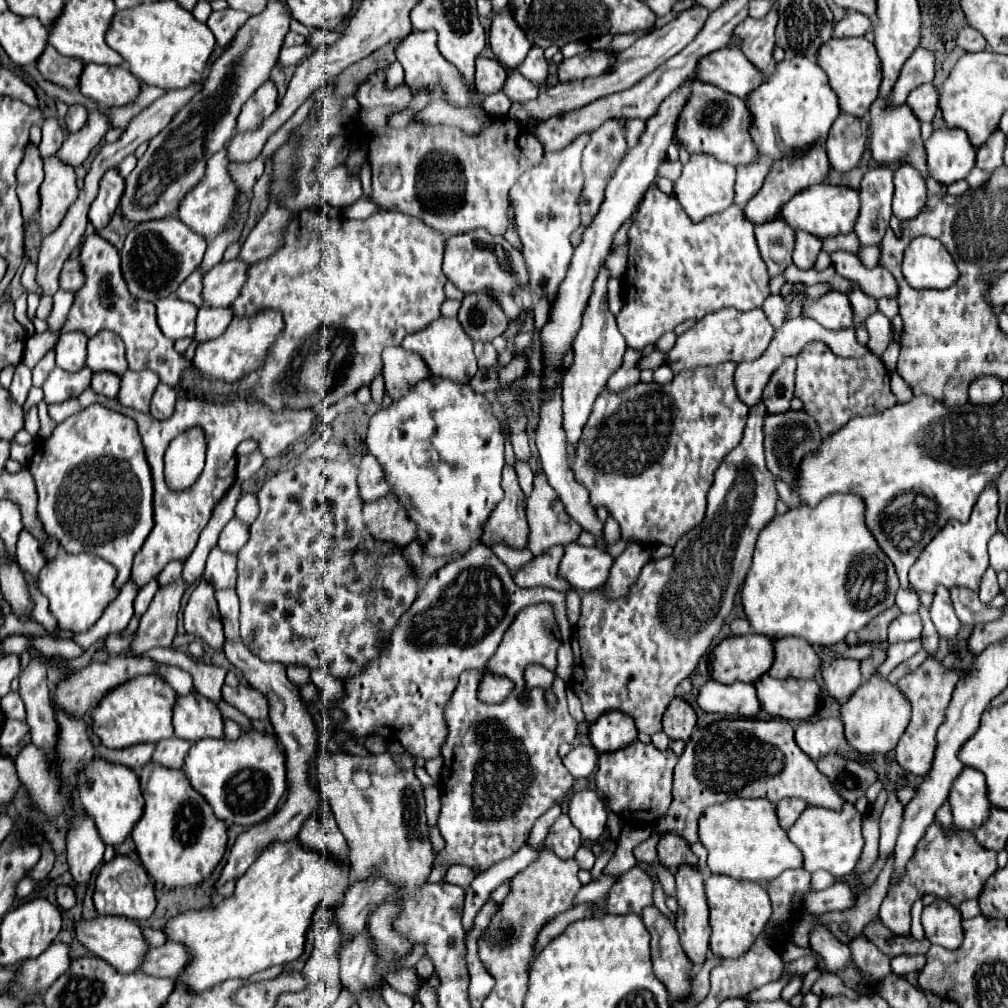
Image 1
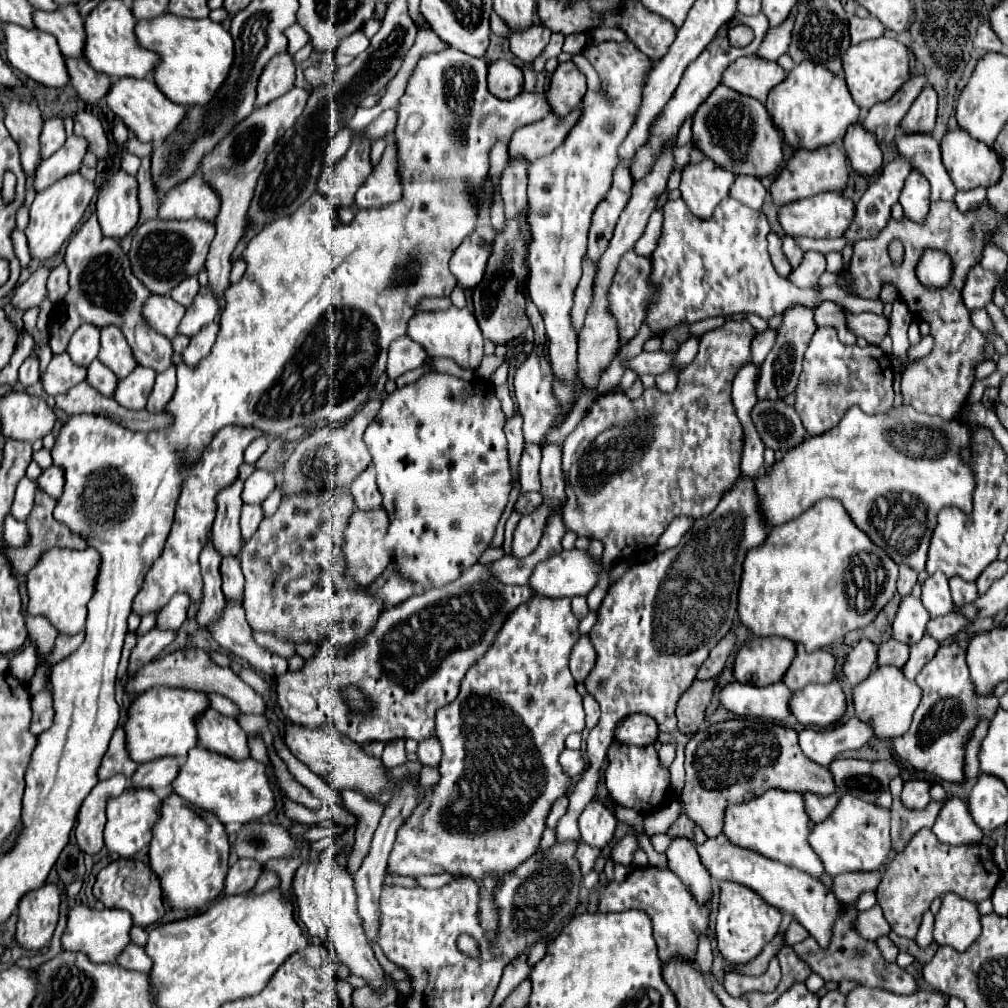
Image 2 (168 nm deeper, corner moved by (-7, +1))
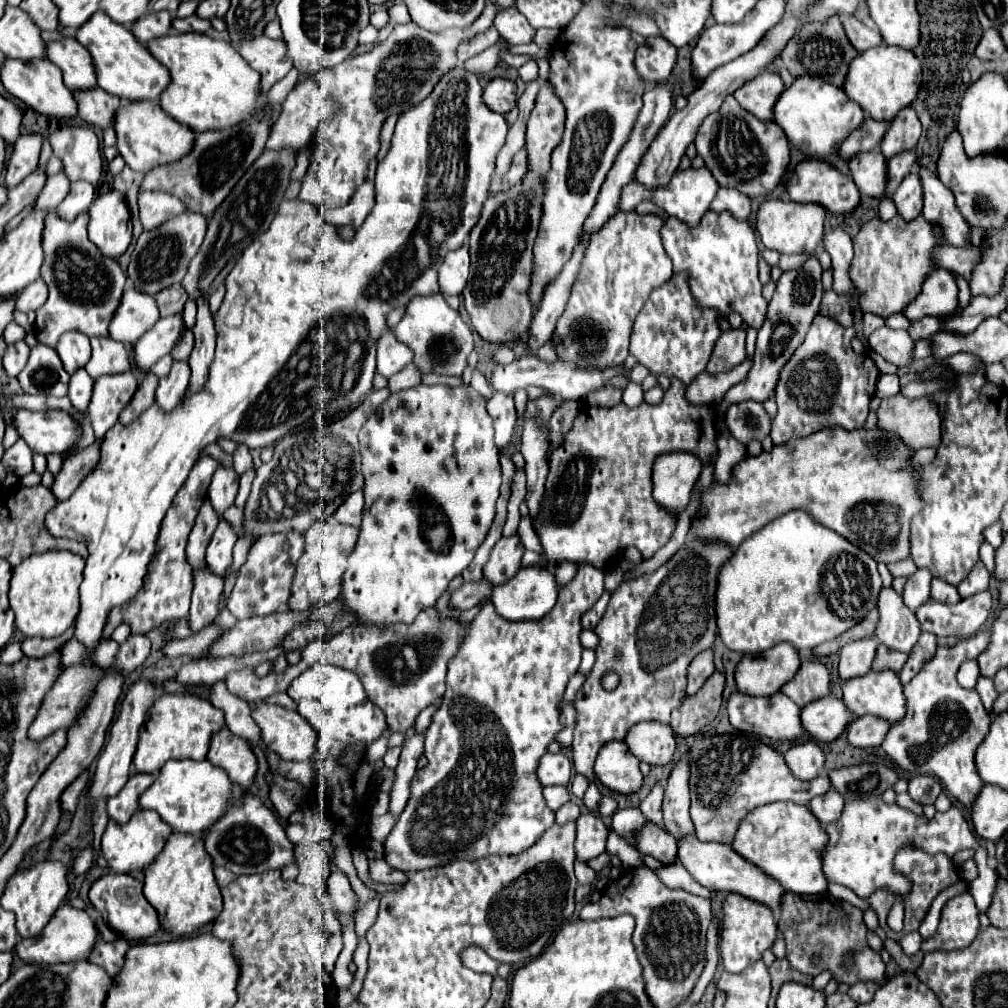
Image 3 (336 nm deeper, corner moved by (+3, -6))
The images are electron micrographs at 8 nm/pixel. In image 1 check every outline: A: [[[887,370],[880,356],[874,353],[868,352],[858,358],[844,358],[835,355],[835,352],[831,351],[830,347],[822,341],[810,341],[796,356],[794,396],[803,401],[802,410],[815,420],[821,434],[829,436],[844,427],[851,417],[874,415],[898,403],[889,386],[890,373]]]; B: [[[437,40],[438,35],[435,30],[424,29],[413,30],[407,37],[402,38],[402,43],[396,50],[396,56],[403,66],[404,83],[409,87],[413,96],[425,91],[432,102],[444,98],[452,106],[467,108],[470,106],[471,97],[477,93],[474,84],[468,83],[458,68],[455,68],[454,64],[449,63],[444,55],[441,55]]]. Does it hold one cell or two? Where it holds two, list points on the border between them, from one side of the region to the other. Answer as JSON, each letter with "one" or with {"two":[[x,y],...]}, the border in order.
{"A":"one","B":"one"}

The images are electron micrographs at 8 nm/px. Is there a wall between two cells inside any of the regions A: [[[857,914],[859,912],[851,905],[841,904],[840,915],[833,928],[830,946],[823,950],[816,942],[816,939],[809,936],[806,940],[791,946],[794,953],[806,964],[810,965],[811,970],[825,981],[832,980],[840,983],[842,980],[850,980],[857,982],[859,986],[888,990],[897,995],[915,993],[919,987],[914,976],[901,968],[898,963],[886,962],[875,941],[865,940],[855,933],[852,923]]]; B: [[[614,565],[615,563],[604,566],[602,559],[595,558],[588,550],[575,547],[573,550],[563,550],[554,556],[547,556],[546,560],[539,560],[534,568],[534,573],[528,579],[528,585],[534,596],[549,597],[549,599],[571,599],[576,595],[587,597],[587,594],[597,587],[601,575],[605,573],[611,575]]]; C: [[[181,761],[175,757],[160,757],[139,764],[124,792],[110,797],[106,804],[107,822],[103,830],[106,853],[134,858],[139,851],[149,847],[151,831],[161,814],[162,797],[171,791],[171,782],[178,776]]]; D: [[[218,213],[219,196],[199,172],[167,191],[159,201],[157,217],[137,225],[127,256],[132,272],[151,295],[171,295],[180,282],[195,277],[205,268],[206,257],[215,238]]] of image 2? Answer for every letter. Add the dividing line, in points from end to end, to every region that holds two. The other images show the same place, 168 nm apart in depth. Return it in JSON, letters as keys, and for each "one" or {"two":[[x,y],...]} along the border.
{"A":"one","B":"one","C":{"two":[[128,786],[130,785],[133,788],[150,788],[161,798]]},"D":{"two":[[157,216],[166,219],[182,220],[196,217],[214,225]]}}

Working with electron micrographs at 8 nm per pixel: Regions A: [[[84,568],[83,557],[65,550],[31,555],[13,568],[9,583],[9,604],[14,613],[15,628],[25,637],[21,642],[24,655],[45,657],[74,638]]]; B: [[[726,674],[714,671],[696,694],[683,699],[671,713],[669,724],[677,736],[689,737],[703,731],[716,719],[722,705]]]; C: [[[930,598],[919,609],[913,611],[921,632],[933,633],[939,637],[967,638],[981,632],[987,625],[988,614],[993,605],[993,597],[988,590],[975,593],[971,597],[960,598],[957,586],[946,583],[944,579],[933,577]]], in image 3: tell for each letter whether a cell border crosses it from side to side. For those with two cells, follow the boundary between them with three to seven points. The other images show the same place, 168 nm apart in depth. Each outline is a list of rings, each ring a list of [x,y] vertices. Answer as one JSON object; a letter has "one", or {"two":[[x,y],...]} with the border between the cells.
{"A":{"two":[[74,621],[57,636],[31,636],[25,638]]},"B":"one","C":{"two":[[931,598],[946,604],[953,604],[960,600]]}}

